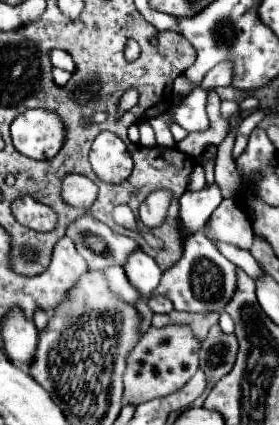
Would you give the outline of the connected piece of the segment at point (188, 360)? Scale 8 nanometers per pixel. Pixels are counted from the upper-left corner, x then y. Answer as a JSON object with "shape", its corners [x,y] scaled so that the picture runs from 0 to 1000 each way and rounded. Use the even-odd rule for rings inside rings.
{"shape":[[[634,760],[577,774],[541,769],[455,840],[455,868],[441,882],[441,944],[505,953],[534,939],[642,920],[713,864],[713,821],[720,807],[706,802],[677,765]]]}

